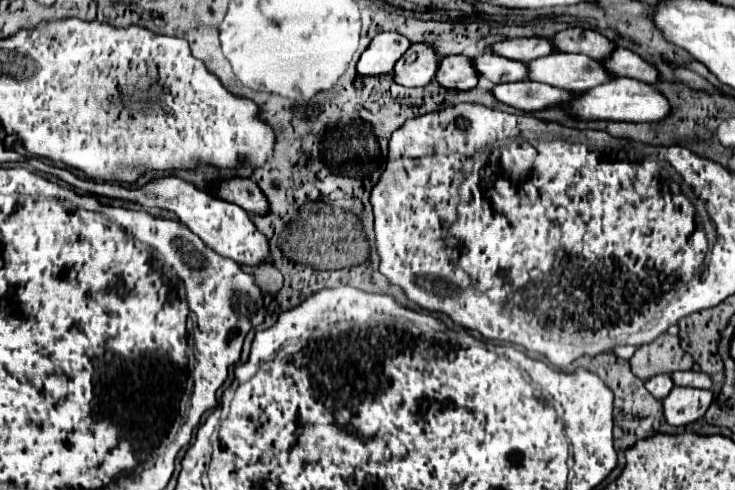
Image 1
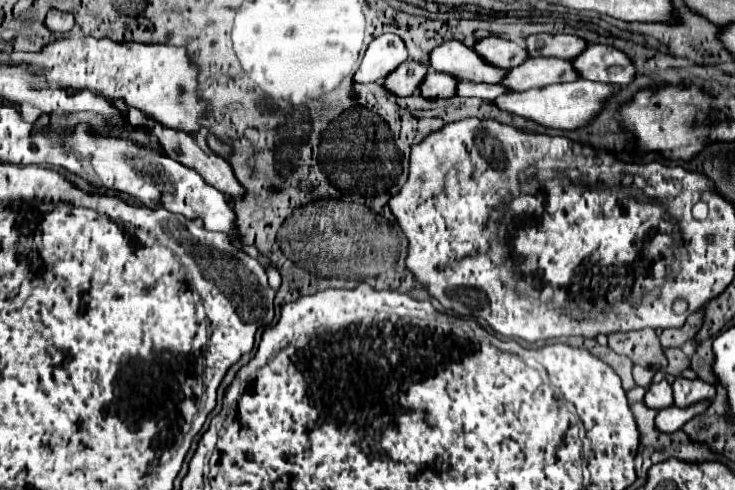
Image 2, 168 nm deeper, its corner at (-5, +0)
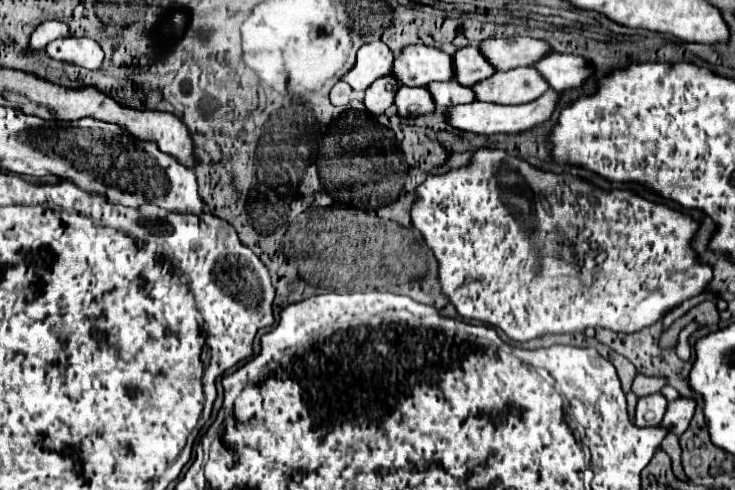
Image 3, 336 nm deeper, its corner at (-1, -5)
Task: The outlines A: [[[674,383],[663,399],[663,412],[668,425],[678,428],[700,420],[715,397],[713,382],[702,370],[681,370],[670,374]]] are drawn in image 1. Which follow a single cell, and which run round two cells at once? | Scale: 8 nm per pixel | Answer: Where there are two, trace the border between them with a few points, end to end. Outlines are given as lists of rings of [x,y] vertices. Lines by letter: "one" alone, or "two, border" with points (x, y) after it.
A: two, border (674, 386), (682, 385), (711, 389)

